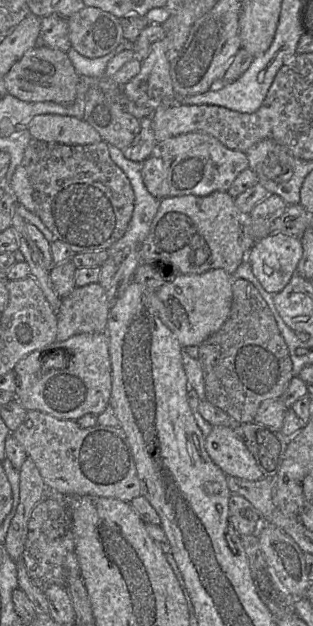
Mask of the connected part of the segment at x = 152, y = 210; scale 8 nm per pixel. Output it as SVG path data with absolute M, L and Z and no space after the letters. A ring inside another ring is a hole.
M108 144L108 151L112 161L129 179L134 192L134 210L128 228L124 236L107 250L119 266L124 253L139 246L147 238L161 199L154 197L147 190L141 173L142 163L127 159L122 150L114 145Z

